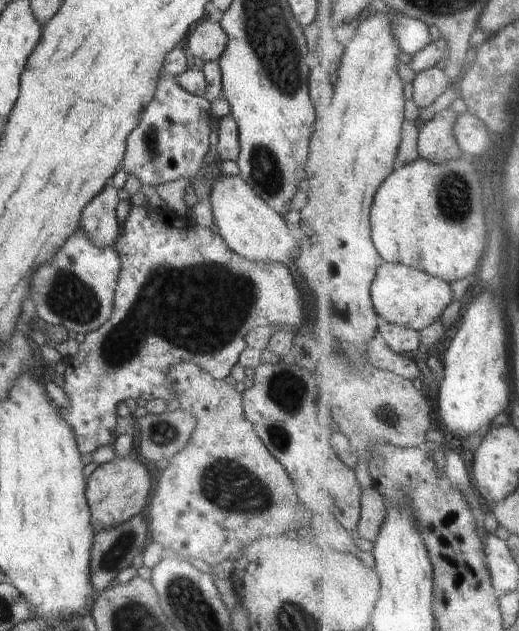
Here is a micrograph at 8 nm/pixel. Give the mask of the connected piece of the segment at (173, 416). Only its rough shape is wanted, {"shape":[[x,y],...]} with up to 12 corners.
{"shape":[[185,410],[149,414],[139,422],[139,454],[169,461],[197,424]]}

